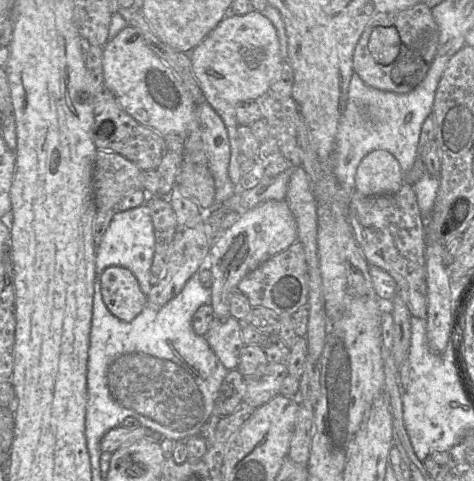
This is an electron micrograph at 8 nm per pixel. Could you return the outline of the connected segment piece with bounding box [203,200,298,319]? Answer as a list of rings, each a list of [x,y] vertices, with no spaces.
[[[269,200],[243,213],[211,246],[203,268],[211,270],[213,283],[210,303],[217,319],[230,316],[230,293],[252,270],[298,241],[295,217],[285,200]]]

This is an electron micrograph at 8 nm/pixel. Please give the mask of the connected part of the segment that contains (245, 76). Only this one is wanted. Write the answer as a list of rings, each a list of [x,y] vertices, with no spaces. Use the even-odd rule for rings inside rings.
[[[254,9],[244,15],[228,13],[189,55],[204,99],[226,126],[230,143],[228,175],[236,189],[239,189],[241,170],[235,108],[239,102],[259,99],[276,80],[284,62],[276,28],[266,16]]]

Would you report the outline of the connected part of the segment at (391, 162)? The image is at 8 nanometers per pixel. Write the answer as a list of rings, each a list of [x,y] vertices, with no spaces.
[[[387,150],[368,153],[359,163],[355,190],[367,196],[396,193],[404,183],[404,173],[398,160]]]

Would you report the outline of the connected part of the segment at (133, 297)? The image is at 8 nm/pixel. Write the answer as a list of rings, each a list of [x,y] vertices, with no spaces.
[[[109,266],[100,275],[100,289],[109,312],[131,322],[148,305],[133,273],[121,266]]]

